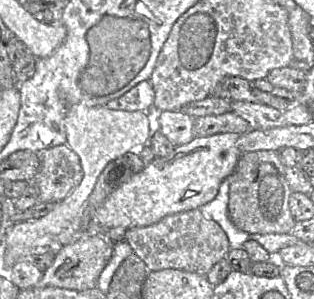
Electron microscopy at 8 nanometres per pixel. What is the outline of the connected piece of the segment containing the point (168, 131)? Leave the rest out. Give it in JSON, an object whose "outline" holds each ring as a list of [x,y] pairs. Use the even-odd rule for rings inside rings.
{"outline":[[[162,111],[156,116],[155,129],[159,129],[175,146],[185,145],[195,138],[194,118],[181,111]]]}

